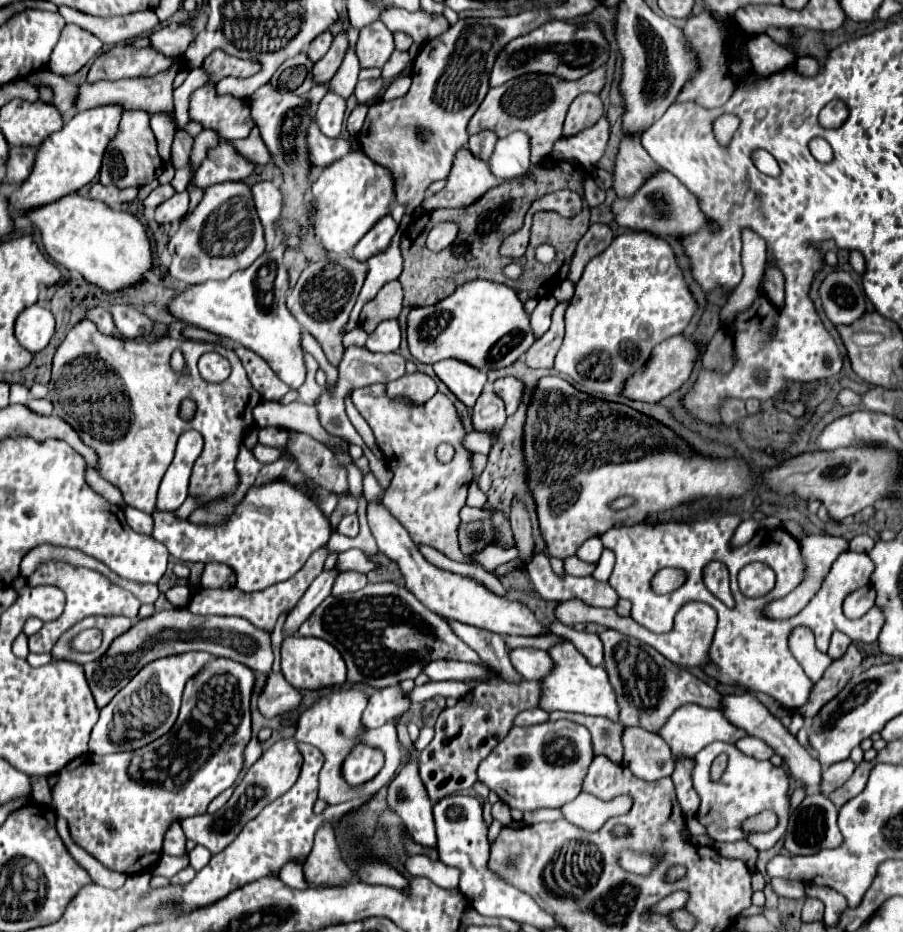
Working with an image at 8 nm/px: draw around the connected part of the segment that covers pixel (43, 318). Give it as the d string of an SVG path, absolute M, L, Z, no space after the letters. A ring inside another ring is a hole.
M32 305L18 315L14 331L16 331L16 339L24 349L38 353L50 343L54 335L54 327L56 327L54 315L40 305Z

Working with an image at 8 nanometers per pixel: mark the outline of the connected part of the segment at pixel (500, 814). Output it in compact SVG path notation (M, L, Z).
M502 801L492 805L492 817L498 819L500 823L514 823L514 819L510 815L510 807L506 803L502 803Z

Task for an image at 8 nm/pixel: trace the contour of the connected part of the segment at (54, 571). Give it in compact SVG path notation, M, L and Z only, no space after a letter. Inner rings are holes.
M46 563L44 567L40 567L40 571L36 571L36 575L32 575L28 579L28 585L30 587L54 585L54 587L62 589L66 595L66 607L64 607L62 617L58 617L56 621L44 623L44 627L36 635L30 637L30 653L48 653L54 647L54 643L58 641L58 637L66 629L70 629L74 623L78 623L82 617L88 617L88 615L104 615L104 617L122 615L122 617L136 619L138 609L140 609L140 601L130 591L124 591L122 587L110 585L108 579L104 579L96 571L82 569L82 567L68 567L64 563Z

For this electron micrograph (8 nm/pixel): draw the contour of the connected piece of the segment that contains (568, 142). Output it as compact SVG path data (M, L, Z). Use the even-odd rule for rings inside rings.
M602 117L594 127L568 137L568 139L560 139L554 145L556 157L558 159L566 159L566 161L578 161L584 169L592 171L596 167L596 163L600 161L600 157L604 155L606 143L608 143L608 121Z

